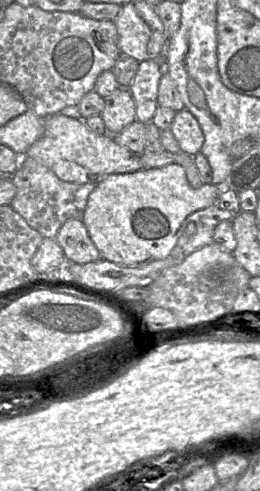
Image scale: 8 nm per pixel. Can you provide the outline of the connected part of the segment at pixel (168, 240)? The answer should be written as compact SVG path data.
M171 163L163 167L152 169L140 169L136 172L110 174L99 181L88 197L88 201L82 215L82 221L88 231L88 234L97 247L101 258L124 266L135 266L145 261L162 260L168 257L177 242L177 231L184 220L192 213L207 208L213 204L218 204L218 197L221 193L221 187L214 184L203 184L200 188L192 188L186 176L185 168L177 163Z

